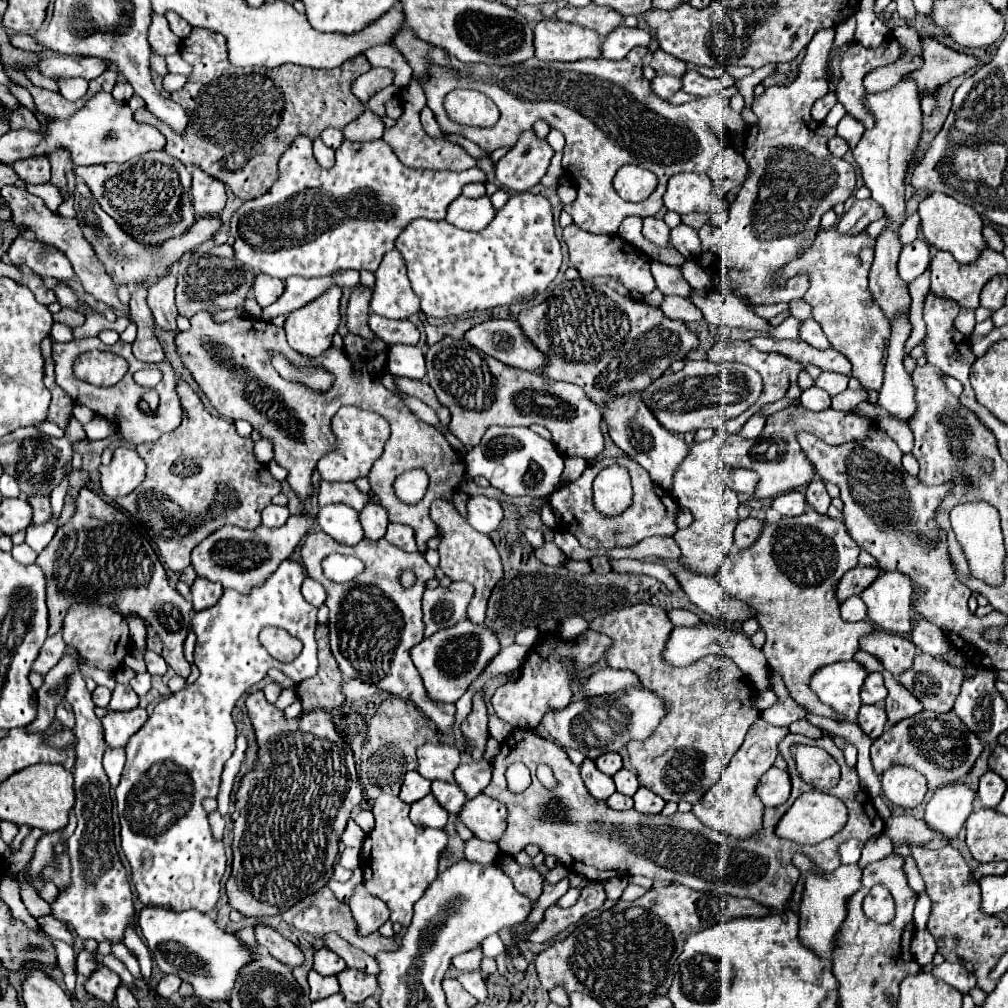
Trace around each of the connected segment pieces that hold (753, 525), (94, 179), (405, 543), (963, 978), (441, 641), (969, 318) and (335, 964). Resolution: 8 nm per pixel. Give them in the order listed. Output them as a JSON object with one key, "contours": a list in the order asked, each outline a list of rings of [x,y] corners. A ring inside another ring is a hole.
{"contours":[[[[746,517],[739,521],[734,531],[734,545],[740,549],[746,549],[748,545],[752,545],[752,541],[756,541],[764,523],[754,517]]],[[[150,151],[138,161],[106,163],[74,167],[74,175],[90,185],[100,207],[116,219],[124,231],[132,233],[140,241],[160,243],[176,233],[182,233],[192,221],[192,197],[190,197],[190,169],[180,165],[166,151]]],[[[389,523],[384,538],[387,541],[390,541],[392,545],[404,549],[404,551],[416,551],[414,533],[412,533],[412,529],[408,529],[406,525]]],[[[944,961],[942,965],[932,967],[932,975],[946,981],[954,989],[958,989],[960,993],[968,993],[968,989],[972,989],[976,985],[976,977],[972,973],[968,973],[962,963]]],[[[464,619],[454,627],[442,629],[430,637],[424,637],[418,645],[412,647],[410,655],[420,671],[426,693],[434,701],[456,703],[468,685],[482,673],[482,669],[500,653],[500,641],[492,629],[486,625],[474,625]]],[[[962,309],[962,311],[958,313],[958,317],[956,317],[956,329],[968,337],[968,335],[972,333],[974,325],[976,325],[976,321],[974,321],[974,313],[968,311],[968,309]]],[[[322,947],[316,951],[314,955],[314,971],[318,971],[320,975],[336,975],[340,971],[346,969],[346,963],[336,957],[336,953],[332,953],[330,949]]]]}

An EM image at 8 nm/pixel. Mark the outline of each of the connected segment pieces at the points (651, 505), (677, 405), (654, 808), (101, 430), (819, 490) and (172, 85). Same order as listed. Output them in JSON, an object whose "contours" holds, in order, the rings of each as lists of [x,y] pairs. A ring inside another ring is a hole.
{"contours":[[[[618,457],[618,459],[600,459],[594,465],[588,465],[584,469],[584,473],[574,481],[568,483],[564,487],[560,487],[558,491],[552,493],[550,497],[550,505],[560,511],[562,515],[562,525],[568,533],[572,533],[582,547],[588,549],[598,549],[598,547],[606,547],[606,549],[614,549],[618,547],[632,547],[636,543],[640,543],[646,537],[652,535],[660,535],[660,537],[672,537],[678,527],[676,527],[676,513],[678,513],[678,505],[676,501],[670,497],[670,493],[666,493],[666,505],[662,503],[662,497],[658,495],[658,487],[652,483],[648,471],[640,465],[636,465],[636,461],[628,459],[628,457]],[[608,465],[620,465],[626,467],[630,477],[632,477],[632,489],[634,489],[634,497],[628,509],[624,509],[624,513],[620,513],[618,517],[608,517],[602,515],[596,507],[594,507],[594,499],[592,499],[592,481],[596,477],[596,473],[600,473],[604,467]]],[[[684,361],[684,369],[678,373],[666,373],[660,379],[652,381],[644,391],[642,391],[642,401],[646,407],[654,411],[656,421],[670,433],[684,435],[688,431],[696,431],[700,427],[716,427],[740,413],[744,413],[760,395],[762,391],[762,381],[760,373],[756,373],[752,367],[742,365],[742,363],[712,363],[712,361]]],[[[640,787],[636,793],[634,793],[634,809],[638,813],[660,813],[664,809],[666,801],[652,793],[648,787]]],[[[95,416],[90,423],[83,426],[86,437],[91,441],[102,440],[116,433],[116,426],[103,417]]],[[[812,479],[808,483],[808,487],[804,489],[804,495],[806,495],[806,503],[818,511],[818,513],[826,513],[828,507],[830,507],[830,495],[826,493],[824,489],[824,483],[820,479]]],[[[168,73],[168,75],[164,77],[164,81],[162,81],[162,87],[164,87],[164,91],[174,93],[174,91],[182,89],[184,83],[186,83],[186,77],[184,77],[184,75],[172,75],[172,73]]]]}

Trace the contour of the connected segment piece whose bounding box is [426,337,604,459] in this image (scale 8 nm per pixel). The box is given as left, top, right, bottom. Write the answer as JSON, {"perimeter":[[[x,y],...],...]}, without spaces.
{"perimeter":[[[444,337],[428,349],[426,367],[430,387],[438,401],[452,413],[448,429],[466,449],[476,447],[492,425],[528,427],[532,423],[544,425],[552,433],[552,443],[564,457],[596,459],[604,449],[600,429],[602,409],[578,385],[556,383],[538,373],[520,371],[480,353],[466,341],[454,341],[450,337]]]}

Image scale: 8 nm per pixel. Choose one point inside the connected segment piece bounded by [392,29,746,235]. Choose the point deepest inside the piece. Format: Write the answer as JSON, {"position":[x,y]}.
{"position":[609,116]}

